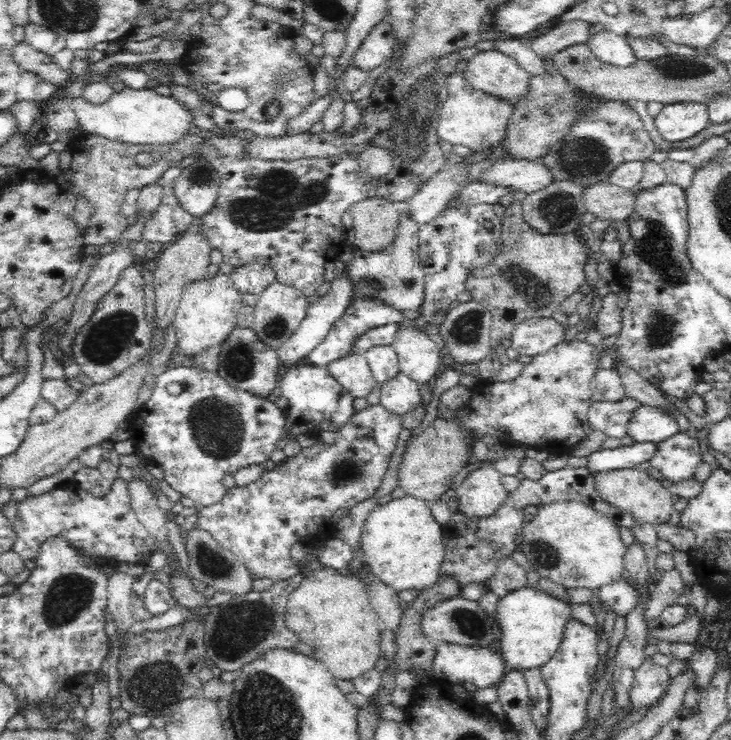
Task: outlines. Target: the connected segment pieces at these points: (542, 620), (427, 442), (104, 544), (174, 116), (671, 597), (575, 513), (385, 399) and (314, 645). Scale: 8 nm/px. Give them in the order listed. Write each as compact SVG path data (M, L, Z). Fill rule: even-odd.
M522 587L499 599L495 620L498 624L500 655L507 669L540 670L558 650L570 618L573 618L570 604L536 587Z
M437 418L409 440L399 464L398 487L408 496L430 502L445 496L450 482L464 468L472 453L470 443L460 426L453 421Z
M120 477L114 480L112 489L101 497L80 489L74 480L40 495L27 495L19 502L12 525L16 531L12 550L22 558L36 558L42 543L54 537L64 538L95 561L114 558L120 562L147 566L157 550L157 540L138 520L131 505L127 481Z
M125 87L110 96L104 104L93 104L81 96L73 98L70 104L83 128L83 134L98 135L126 144L179 143L182 138L190 136L188 130L194 125L194 115L190 109L184 107L176 97L158 94L154 88L136 90Z
M677 569L664 571L661 578L652 585L650 600L647 600L643 612L645 622L659 619L664 608L676 604L676 599L683 593L684 586Z
M554 502L539 505L538 514L520 528L523 536L517 548L526 554L539 576L567 588L600 588L625 577L627 551L618 525L604 513L583 502Z
M398 373L380 386L380 404L394 414L406 414L421 402L420 386L409 376Z
M315 566L290 593L285 612L286 626L298 635L299 641L313 649L313 656L326 666L335 679L352 681L374 670L380 658L381 631L378 613L374 610L366 587L360 579L333 568Z

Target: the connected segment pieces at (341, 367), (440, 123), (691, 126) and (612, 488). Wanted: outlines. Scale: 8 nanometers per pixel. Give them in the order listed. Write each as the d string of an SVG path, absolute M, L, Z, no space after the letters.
M352 352L333 360L327 369L354 399L368 396L377 383L363 352Z
M464 73L448 74L446 85L448 85L448 97L444 100L434 124L434 131L439 136L439 140L450 144L461 144L472 151L500 144L506 136L514 105L498 96L474 89L464 77Z
M686 101L664 105L654 117L654 124L664 140L686 140L710 124L707 104Z
M626 468L622 470L607 470L594 475L596 491L600 492L606 502L625 510L643 523L653 525L668 522L674 512L674 495L664 488L661 482L651 478L641 469Z

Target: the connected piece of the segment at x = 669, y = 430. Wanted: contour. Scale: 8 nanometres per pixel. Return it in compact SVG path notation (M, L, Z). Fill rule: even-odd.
M640 405L632 413L627 435L636 443L659 443L680 432L676 420L662 409Z

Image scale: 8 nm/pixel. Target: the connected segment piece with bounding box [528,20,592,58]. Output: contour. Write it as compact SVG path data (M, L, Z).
M579 20L558 22L552 28L542 32L542 36L538 35L534 38L528 46L539 57L552 58L566 47L586 43L590 36L591 25L589 22L580 22Z

